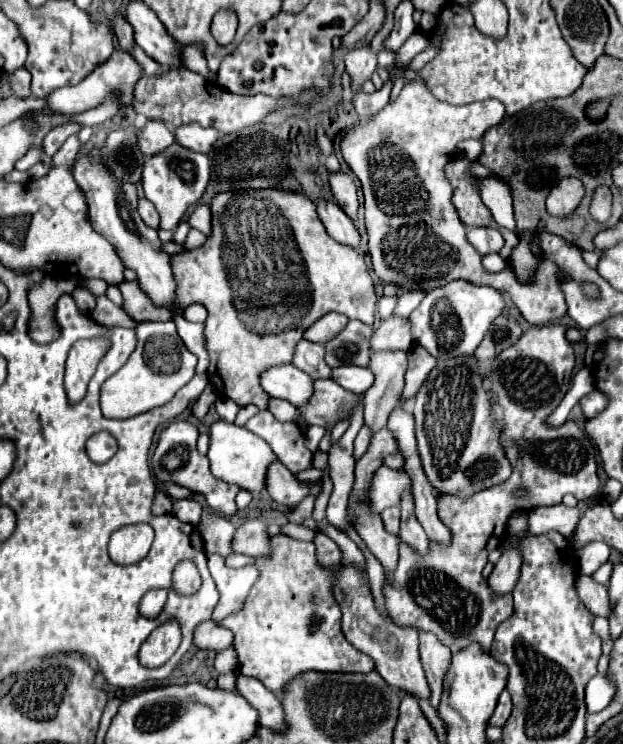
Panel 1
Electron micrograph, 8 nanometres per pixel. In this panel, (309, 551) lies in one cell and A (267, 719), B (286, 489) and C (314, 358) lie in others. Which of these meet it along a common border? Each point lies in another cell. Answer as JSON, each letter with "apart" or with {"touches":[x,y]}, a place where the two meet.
{"A":{"touches":[259,681]},"B":"apart","C":"apart"}

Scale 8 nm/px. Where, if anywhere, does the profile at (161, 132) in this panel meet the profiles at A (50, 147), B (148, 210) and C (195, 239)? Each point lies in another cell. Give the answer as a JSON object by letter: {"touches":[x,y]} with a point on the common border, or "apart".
{"A":"apart","B":"apart","C":"apart"}

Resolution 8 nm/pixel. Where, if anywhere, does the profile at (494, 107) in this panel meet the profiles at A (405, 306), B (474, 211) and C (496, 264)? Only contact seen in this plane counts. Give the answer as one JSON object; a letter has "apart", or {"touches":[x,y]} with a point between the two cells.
{"A":{"touches":[413,289]},"B":{"touches":[450,193]},"C":{"touches":[490,271]}}

